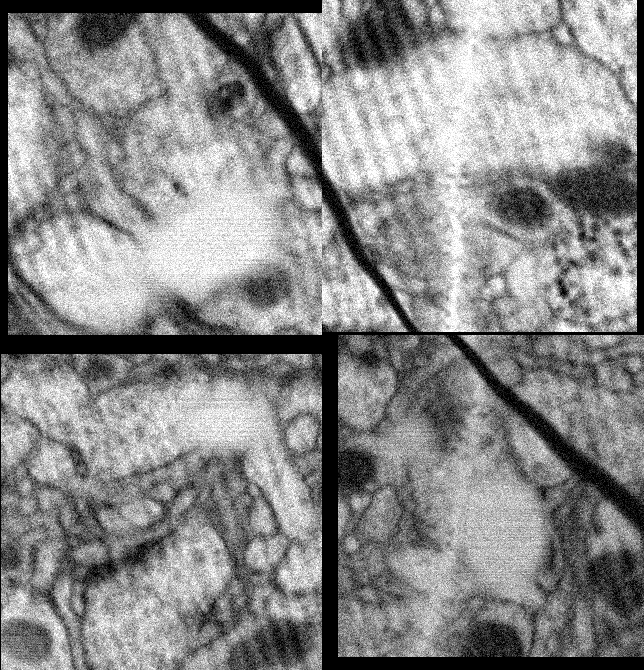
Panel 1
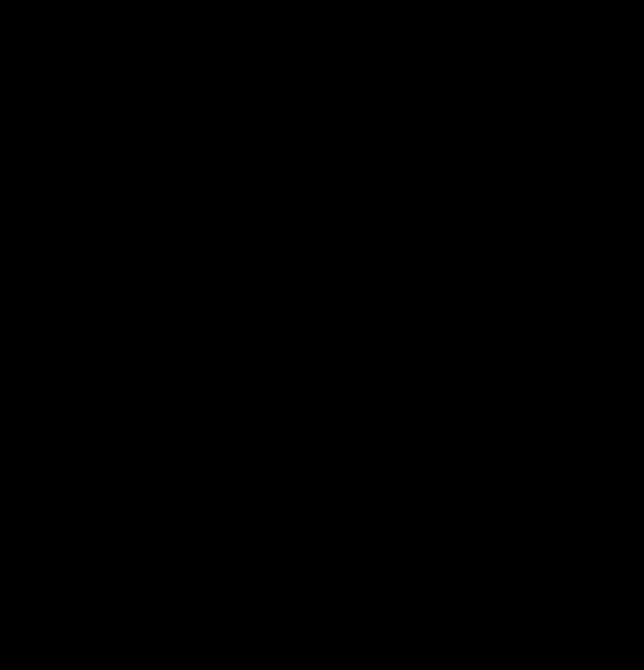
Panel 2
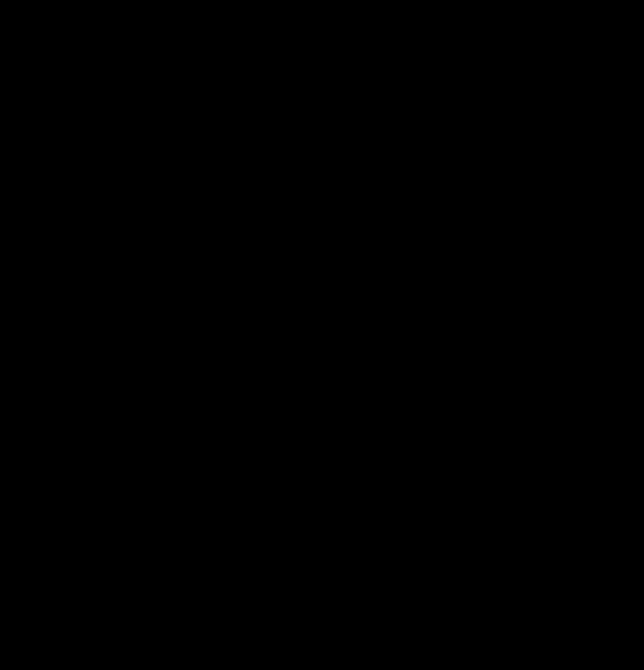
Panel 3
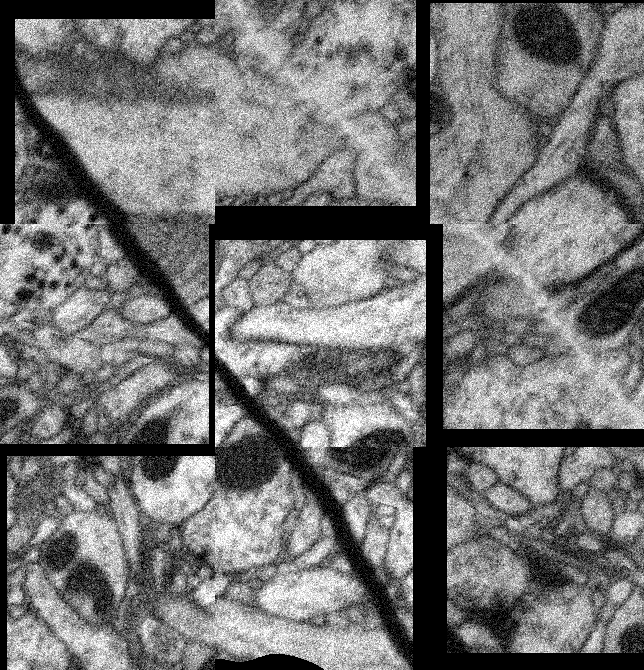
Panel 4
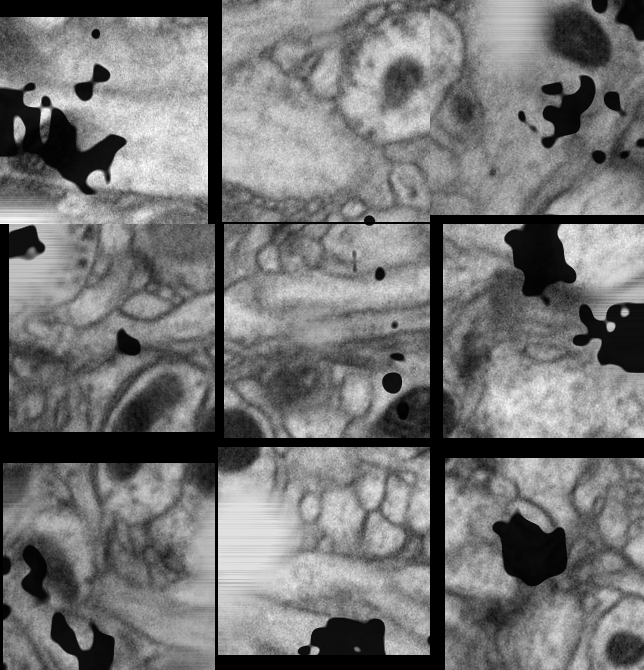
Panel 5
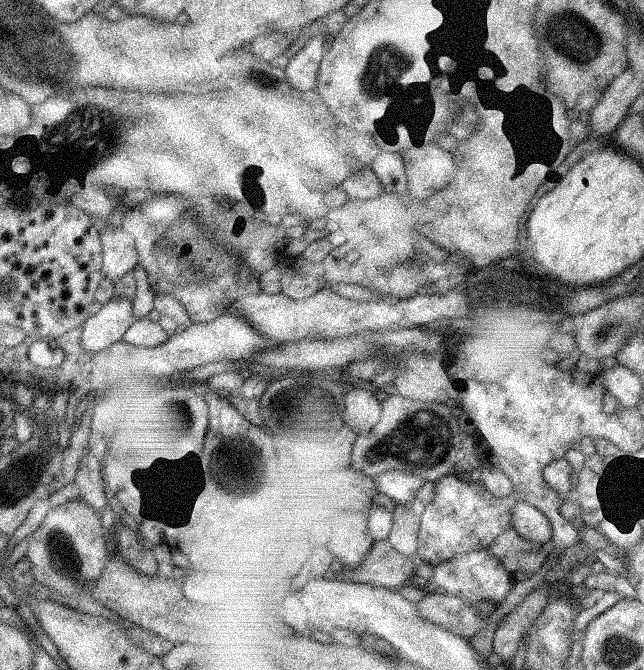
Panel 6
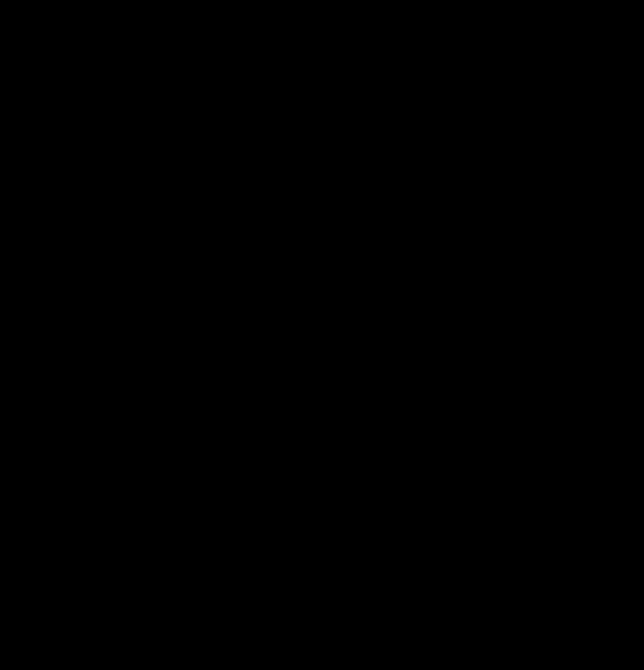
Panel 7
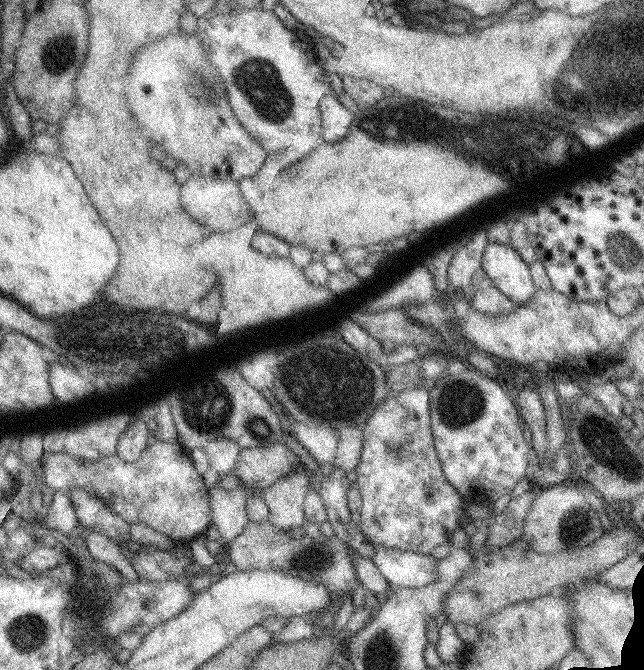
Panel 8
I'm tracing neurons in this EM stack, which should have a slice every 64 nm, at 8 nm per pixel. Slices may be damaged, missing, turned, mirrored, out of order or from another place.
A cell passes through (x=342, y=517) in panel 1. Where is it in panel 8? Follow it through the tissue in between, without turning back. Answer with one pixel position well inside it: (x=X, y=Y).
(x=284, y=500)

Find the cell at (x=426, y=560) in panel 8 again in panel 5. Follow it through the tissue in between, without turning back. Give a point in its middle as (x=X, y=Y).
(x=190, y=593)

